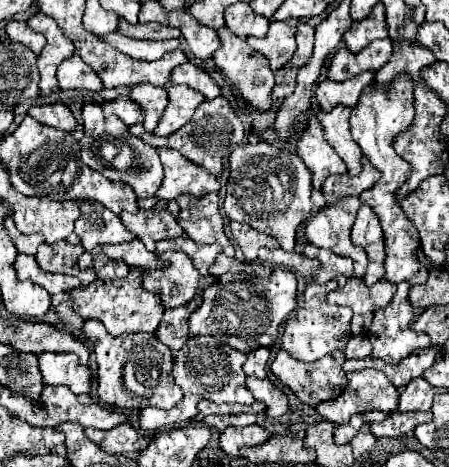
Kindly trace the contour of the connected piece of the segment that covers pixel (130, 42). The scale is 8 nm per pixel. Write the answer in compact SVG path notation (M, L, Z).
M118 31L106 35L106 37L98 37L106 43L110 43L114 49L134 57L134 59L142 59L142 61L156 61L158 57L162 57L168 51L178 49L178 39L168 39L168 41L142 41L142 39L132 39L126 37Z

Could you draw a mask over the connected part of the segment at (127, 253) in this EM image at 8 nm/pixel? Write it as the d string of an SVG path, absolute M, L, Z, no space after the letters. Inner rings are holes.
M140 239L120 243L120 245L104 245L104 253L112 259L122 259L130 267L146 267L146 269L158 269L164 263L164 259L156 253L150 253Z

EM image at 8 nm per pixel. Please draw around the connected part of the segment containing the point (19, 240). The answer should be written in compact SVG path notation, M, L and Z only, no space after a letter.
M6 217L4 227L6 227L8 235L12 237L12 241L14 241L14 245L16 245L16 249L18 249L18 253L36 255L38 245L44 241L44 237L42 237L40 233L34 233L34 235L22 235L22 233L16 229L16 225L14 225L14 221L12 221L10 217Z

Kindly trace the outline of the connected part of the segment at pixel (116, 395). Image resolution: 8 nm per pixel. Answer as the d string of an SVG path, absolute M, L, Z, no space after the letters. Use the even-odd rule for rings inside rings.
M86 321L86 337L94 343L94 353L98 361L98 395L104 403L116 409L144 409L160 407L170 409L180 403L182 389L174 383L172 351L162 345L156 335L150 333L130 333L112 337L100 321Z

